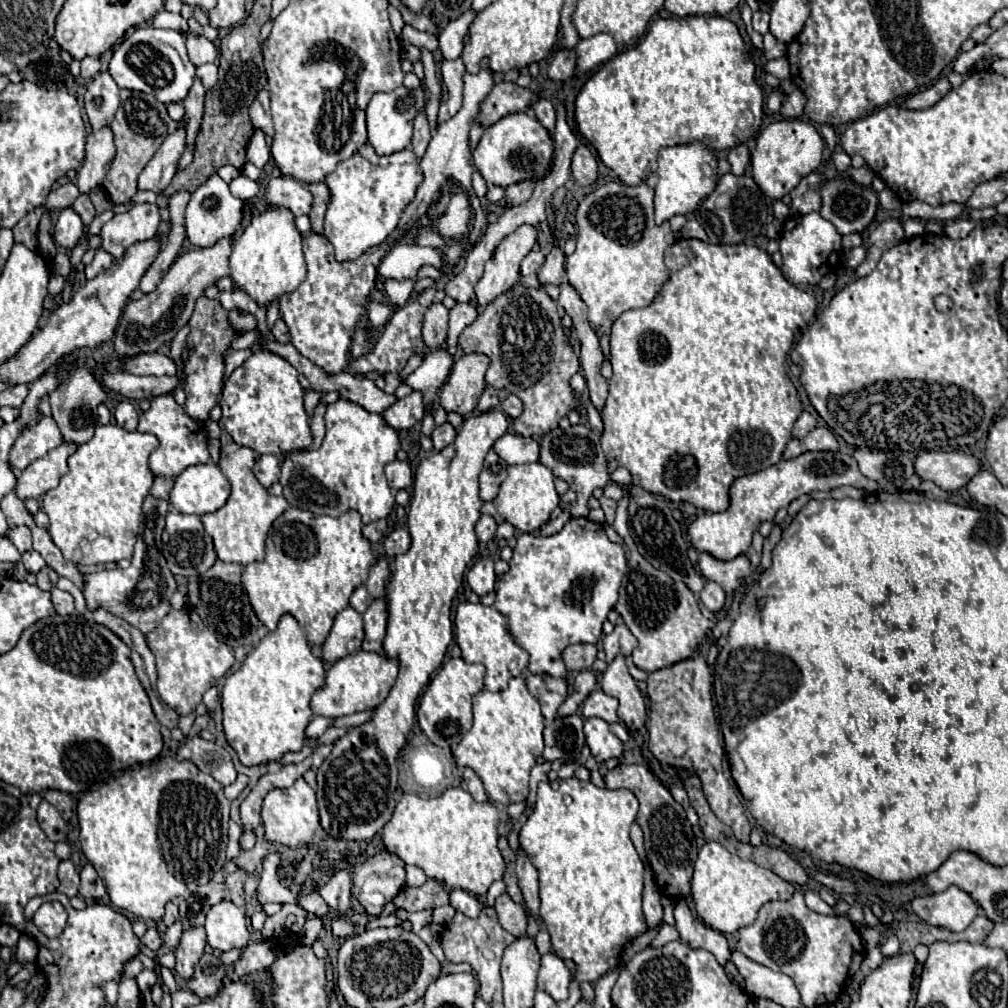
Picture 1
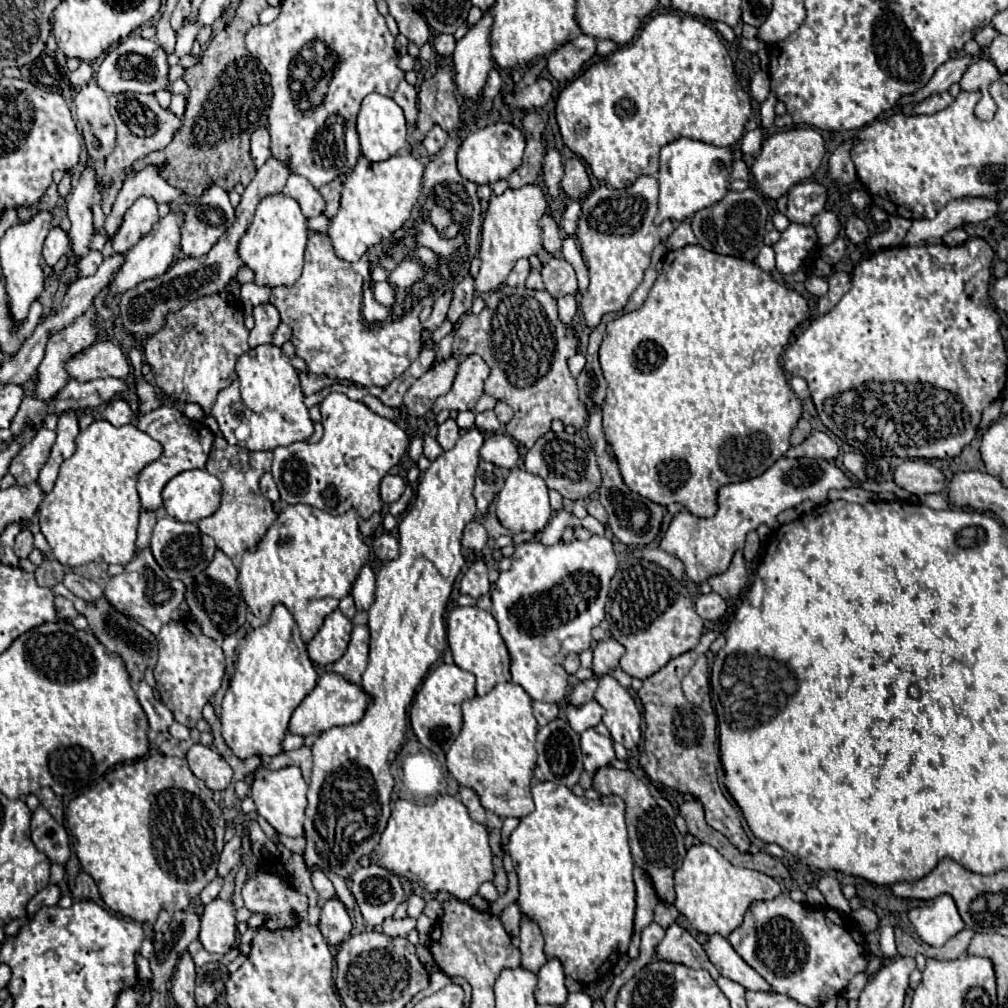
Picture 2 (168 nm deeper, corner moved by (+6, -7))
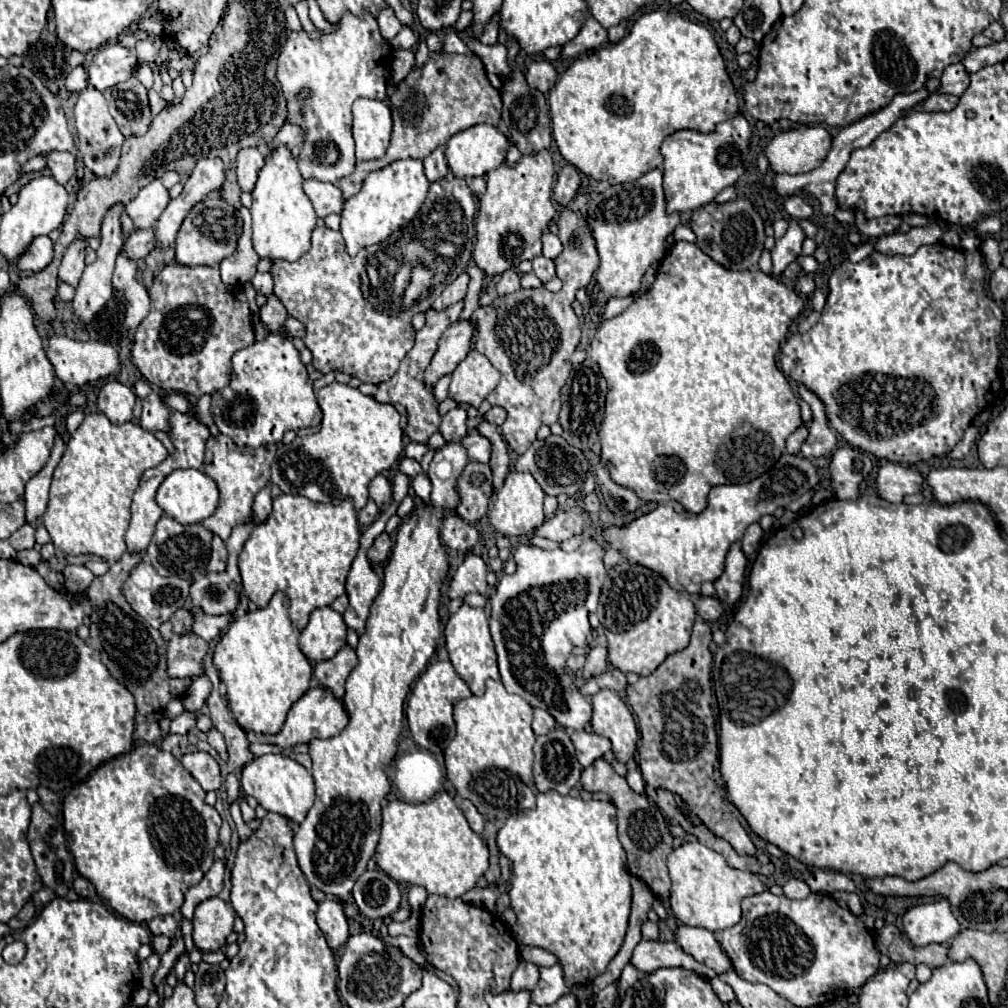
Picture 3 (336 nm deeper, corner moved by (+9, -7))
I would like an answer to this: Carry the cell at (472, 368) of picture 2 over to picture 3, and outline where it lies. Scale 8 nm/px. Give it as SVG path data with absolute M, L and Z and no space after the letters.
M472 349L452 373L448 397L456 403L478 407L498 385L498 379L500 373L492 367L492 363L482 353Z

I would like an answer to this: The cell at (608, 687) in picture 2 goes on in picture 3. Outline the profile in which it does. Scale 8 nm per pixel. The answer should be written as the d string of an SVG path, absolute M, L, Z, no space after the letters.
M600 689L592 695L592 731L612 741L614 755L626 763L636 753L638 731L626 703L612 689Z

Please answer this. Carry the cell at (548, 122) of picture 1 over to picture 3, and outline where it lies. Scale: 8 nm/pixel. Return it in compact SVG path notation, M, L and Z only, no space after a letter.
M548 229L542 231L542 245L544 245L544 257L548 257L548 259L556 259L562 251L560 239L554 233L550 233Z

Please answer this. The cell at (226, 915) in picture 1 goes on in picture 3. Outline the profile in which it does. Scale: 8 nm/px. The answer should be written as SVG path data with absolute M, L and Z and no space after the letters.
M220 897L206 899L194 911L194 945L200 951L224 951L226 937L232 933L236 911Z

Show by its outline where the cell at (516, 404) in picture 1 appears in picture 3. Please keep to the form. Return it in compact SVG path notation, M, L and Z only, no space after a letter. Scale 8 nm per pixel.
M492 407L492 409L486 413L486 417L484 417L484 419L500 427L500 425L506 421L506 417L508 417L508 413L504 411L504 407Z

